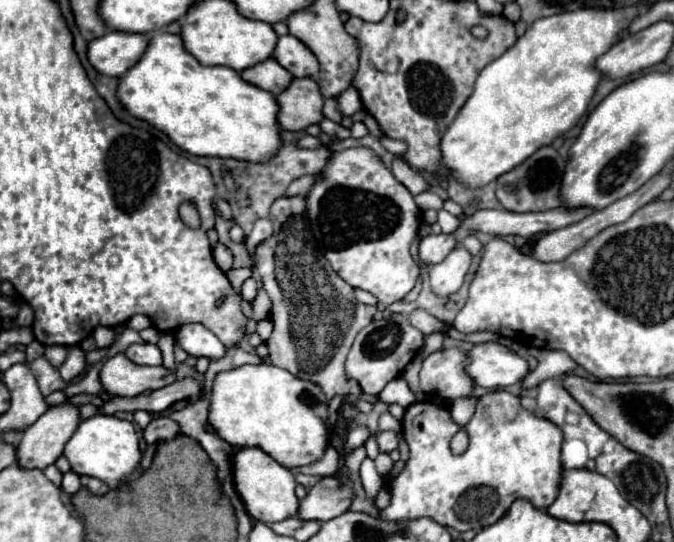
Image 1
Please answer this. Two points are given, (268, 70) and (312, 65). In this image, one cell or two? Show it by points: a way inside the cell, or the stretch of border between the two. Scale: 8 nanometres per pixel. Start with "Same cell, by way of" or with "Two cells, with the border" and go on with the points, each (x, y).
Two cells, with the border (273, 56), (283, 67), (285, 67), (285, 69), (287, 69), (287, 71), (289, 71), (289, 73), (292, 73), (296, 78)

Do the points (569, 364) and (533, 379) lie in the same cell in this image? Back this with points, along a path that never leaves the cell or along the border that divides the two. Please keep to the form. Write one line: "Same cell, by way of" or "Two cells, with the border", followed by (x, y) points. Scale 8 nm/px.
Same cell, by way of (551, 365)

